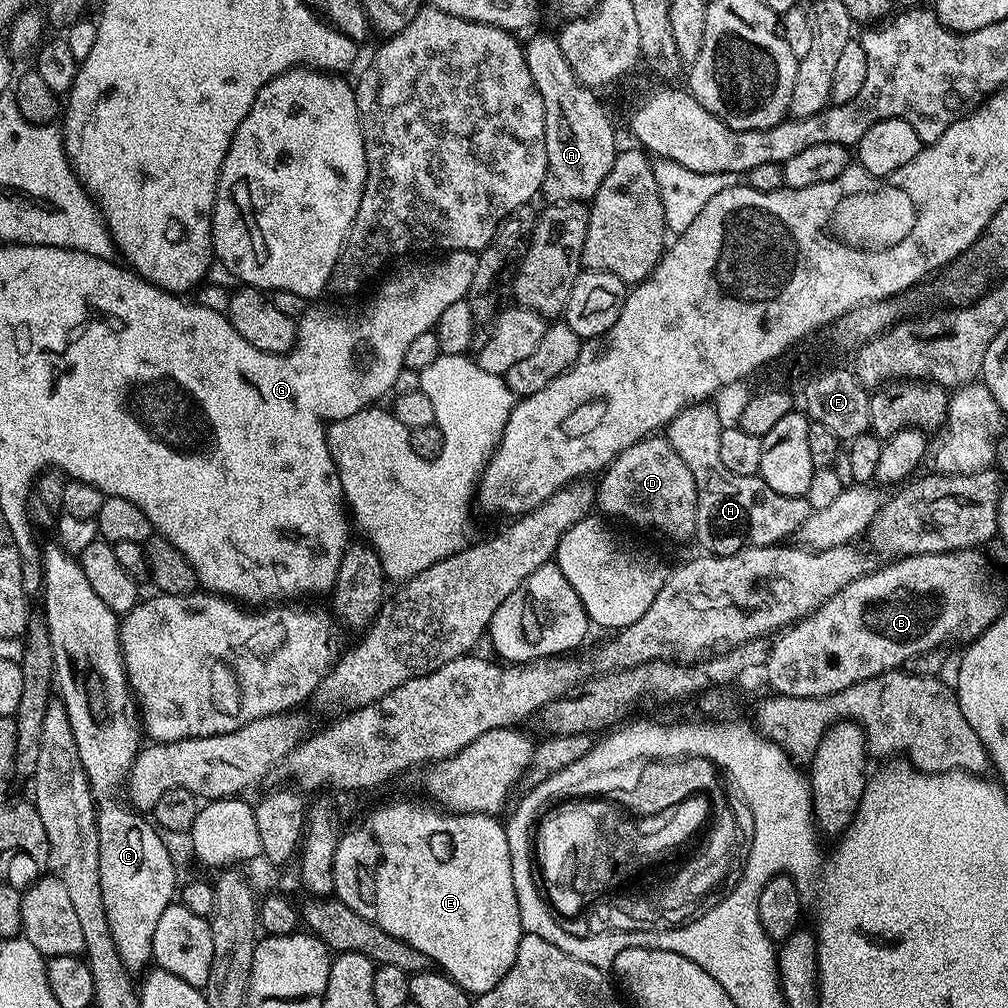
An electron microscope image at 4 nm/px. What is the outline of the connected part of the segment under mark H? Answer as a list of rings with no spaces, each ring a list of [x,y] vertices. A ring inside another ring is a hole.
[[[695,402],[681,409],[666,424],[666,439],[670,447],[676,451],[678,458],[686,462],[690,474],[694,474],[694,486],[698,490],[698,514],[696,515],[695,543],[701,544],[705,553],[714,556],[733,556],[744,548],[769,548],[779,545],[779,540],[795,537],[797,530],[806,522],[813,512],[808,505],[807,496],[787,496],[778,490],[769,489],[763,478],[754,476],[739,476],[726,466],[722,466],[722,457],[718,451],[718,442],[722,431],[720,416],[711,402]]]

